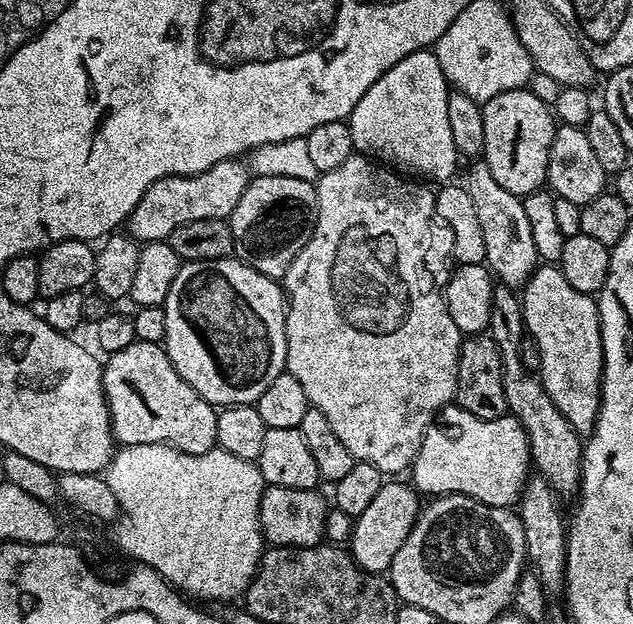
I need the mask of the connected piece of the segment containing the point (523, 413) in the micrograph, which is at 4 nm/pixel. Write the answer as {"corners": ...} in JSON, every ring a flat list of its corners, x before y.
{"corners":[[519,345,501,350,501,365,507,410,518,417,525,429,534,470,545,481,549,481,556,496,574,496,578,492,583,472,584,440,575,432,573,425,561,417,561,409,553,405,553,397,545,393,542,382,522,363]]}

